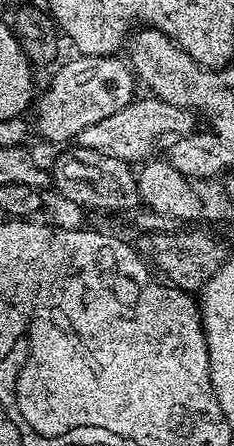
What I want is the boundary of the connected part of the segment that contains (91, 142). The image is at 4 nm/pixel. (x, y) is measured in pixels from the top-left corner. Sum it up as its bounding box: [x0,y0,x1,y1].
[76,98,195,162]

